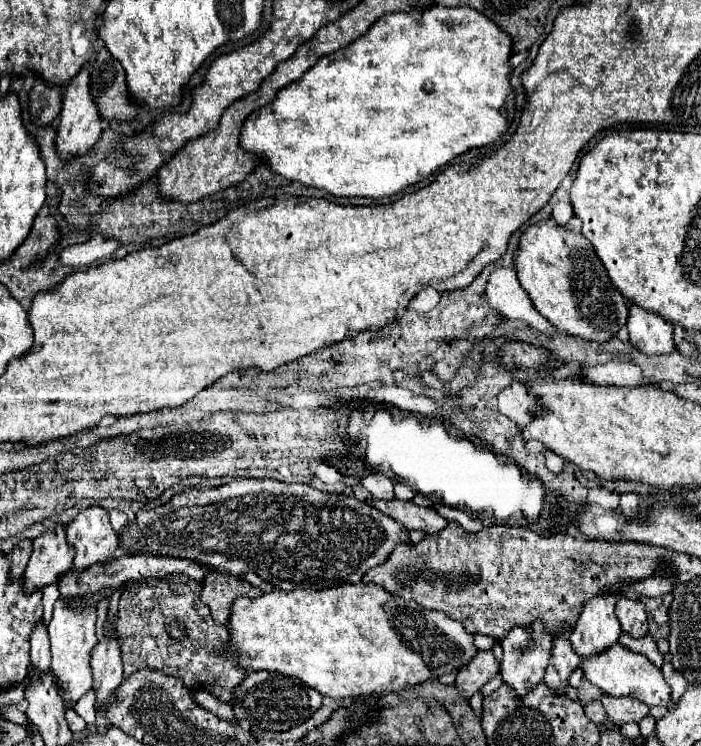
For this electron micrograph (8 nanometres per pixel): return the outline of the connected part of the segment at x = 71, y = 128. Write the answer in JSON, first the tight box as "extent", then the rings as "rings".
{"extent":[56,65,102,159],"rings":[[[84,65],[82,71],[64,89],[58,139],[56,139],[56,147],[58,147],[60,157],[70,159],[72,155],[84,155],[98,141],[100,133],[102,133],[102,115],[98,111],[98,105],[94,103],[92,93],[90,93],[90,67]]]}

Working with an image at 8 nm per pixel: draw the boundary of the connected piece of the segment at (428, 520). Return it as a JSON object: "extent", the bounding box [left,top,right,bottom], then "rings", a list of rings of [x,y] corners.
{"extent":[372,499,448,533],"rings":[[[374,499],[372,505],[380,509],[384,515],[390,515],[404,523],[408,529],[418,529],[426,533],[438,533],[442,531],[448,521],[440,517],[432,507],[422,507],[416,505],[414,501],[400,501],[400,499],[390,499],[390,501],[378,501]]]}

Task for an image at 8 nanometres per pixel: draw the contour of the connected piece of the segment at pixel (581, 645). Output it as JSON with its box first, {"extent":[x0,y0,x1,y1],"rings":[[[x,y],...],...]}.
{"extent":[570,589,622,657],"rings":[[[606,589],[584,603],[578,623],[570,635],[570,643],[578,649],[580,657],[588,657],[618,643],[622,629],[618,617],[614,615],[616,599],[618,593]]]}

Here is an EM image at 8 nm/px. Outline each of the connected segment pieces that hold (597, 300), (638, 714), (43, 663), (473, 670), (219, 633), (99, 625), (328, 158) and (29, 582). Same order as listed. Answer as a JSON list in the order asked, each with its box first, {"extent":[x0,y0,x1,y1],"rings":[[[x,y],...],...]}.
[{"extent":[514,217,628,341],"rings":[[[552,217],[542,219],[538,225],[530,225],[518,241],[518,253],[514,257],[518,281],[534,303],[536,311],[544,315],[558,331],[576,335],[590,341],[608,341],[618,333],[618,329],[626,323],[628,305],[624,295],[612,285],[602,261],[598,259],[592,243],[582,235],[572,231],[568,225],[556,223]]]},{"extent":[600,695,650,725],"rings":[[[602,695],[600,701],[604,703],[606,713],[610,713],[610,717],[614,721],[618,721],[618,725],[628,723],[628,721],[636,721],[638,723],[650,711],[648,705],[644,705],[638,699],[630,699],[630,697],[618,697],[618,699],[614,699],[614,697]]]},{"extent":[30,621,50,671],"rings":[[[38,621],[38,625],[34,627],[30,635],[30,643],[32,643],[30,649],[32,665],[38,667],[40,671],[50,671],[50,639],[44,621]]]},{"extent":[456,651,500,699],"rings":[[[478,651],[470,665],[464,665],[456,675],[456,685],[462,689],[464,697],[470,699],[480,691],[500,669],[500,663],[490,651]]]},{"extent":[118,575,246,701],"rings":[[[186,575],[146,577],[122,585],[118,609],[118,635],[122,641],[124,673],[130,677],[140,669],[156,669],[182,677],[192,691],[208,691],[222,701],[232,699],[232,689],[246,673],[222,653],[228,645],[228,629],[214,623],[210,609],[200,601],[202,583]]]},{"extent":[96,599,109,641],"rings":[[[103,599],[97,604],[96,636],[98,641],[104,637],[104,623],[107,618],[109,600]]]},{"extent":[240,5,514,199],"rings":[[[430,5],[424,9],[386,13],[360,39],[352,41],[350,45],[342,47],[336,53],[320,57],[318,63],[312,69],[308,69],[298,81],[280,89],[276,93],[276,99],[270,105],[250,113],[242,125],[242,131],[240,131],[240,147],[256,157],[262,157],[262,161],[280,177],[284,177],[288,181],[298,181],[306,187],[322,189],[334,197],[358,197],[358,195],[360,197],[374,197],[374,199],[390,197],[412,183],[424,181],[438,167],[450,163],[456,155],[466,153],[472,147],[482,147],[482,145],[494,143],[508,129],[508,125],[514,117],[514,93],[508,83],[510,67],[506,65],[510,55],[512,55],[510,37],[506,37],[506,33],[502,33],[502,29],[498,29],[496,23],[492,23],[490,19],[486,19],[482,13],[478,13],[474,9]]]},{"extent":[24,525,76,589],"rings":[[[62,525],[42,533],[34,539],[34,551],[24,571],[26,589],[38,589],[48,583],[56,583],[64,571],[72,569],[76,549],[68,543]]]}]

